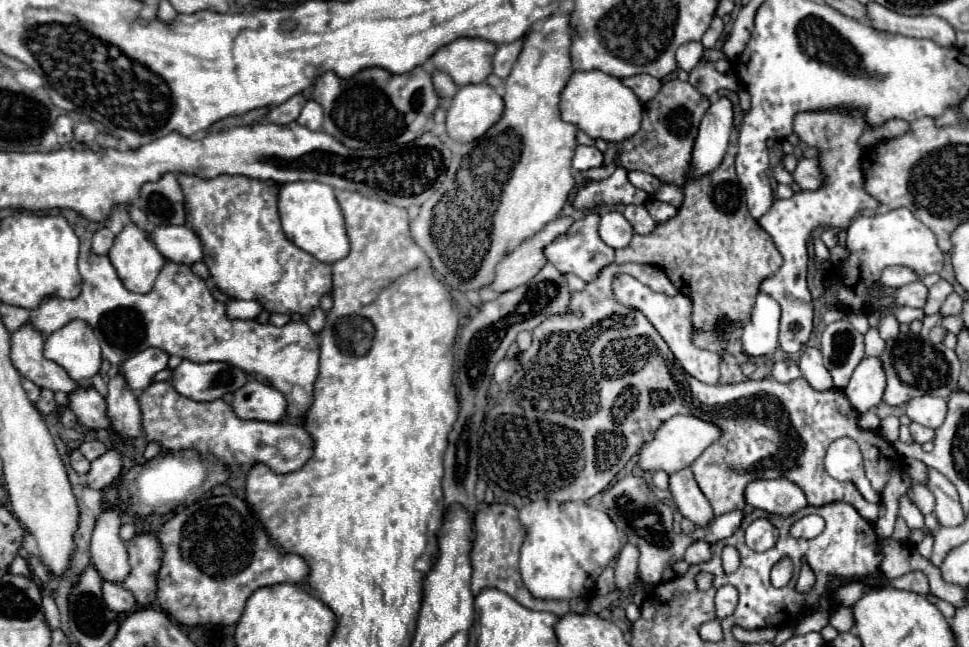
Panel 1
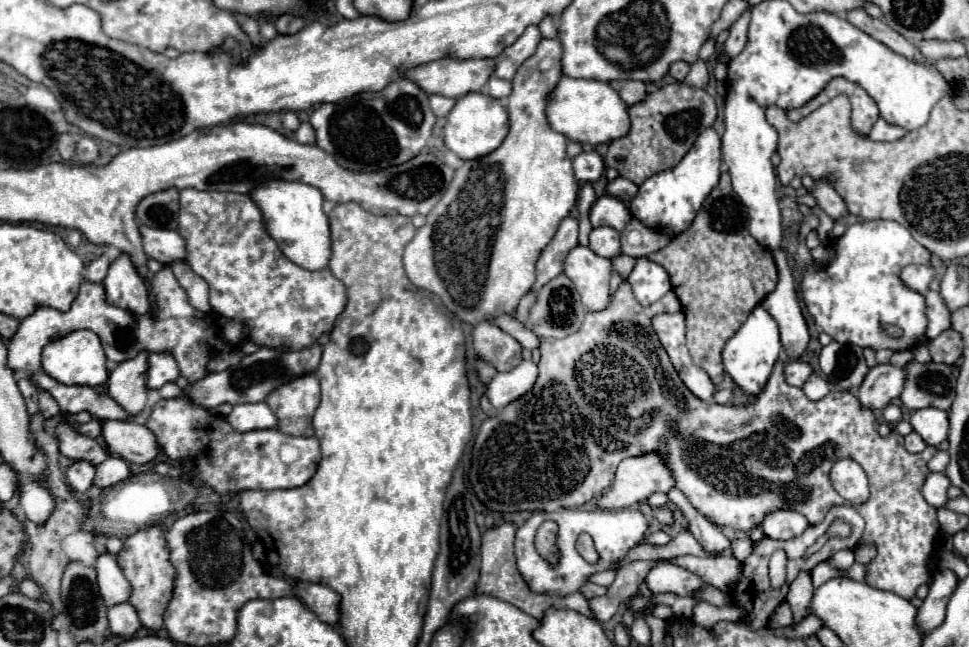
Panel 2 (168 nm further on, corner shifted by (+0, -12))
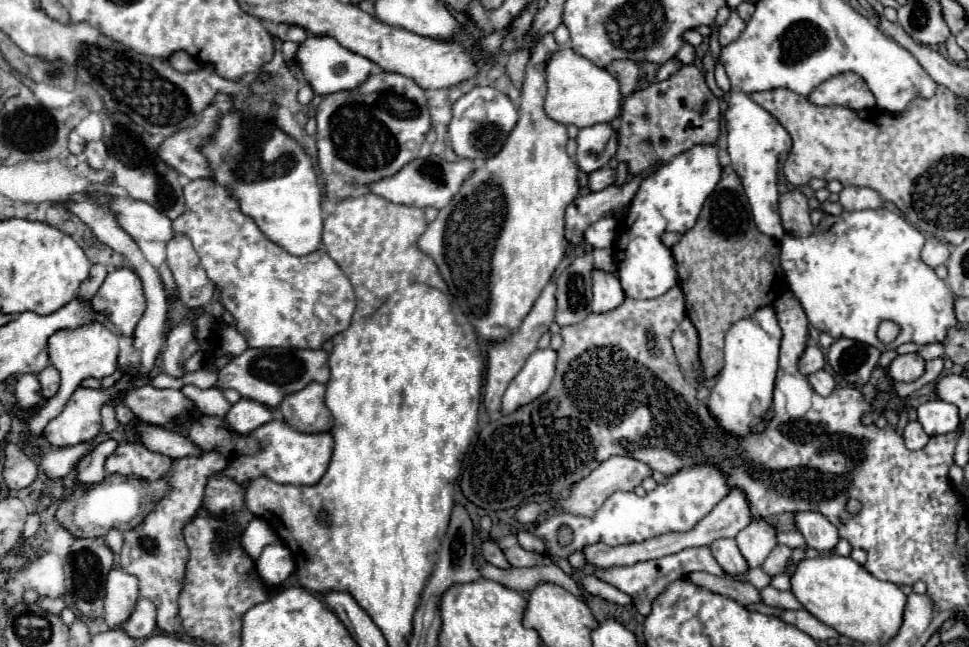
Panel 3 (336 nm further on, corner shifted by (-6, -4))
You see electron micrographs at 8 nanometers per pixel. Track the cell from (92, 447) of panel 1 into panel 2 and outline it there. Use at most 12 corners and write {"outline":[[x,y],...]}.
{"outline":[[70,422],[56,430],[60,454],[100,464],[106,450]]}

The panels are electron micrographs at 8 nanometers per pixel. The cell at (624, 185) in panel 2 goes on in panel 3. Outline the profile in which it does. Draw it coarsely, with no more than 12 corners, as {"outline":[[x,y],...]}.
{"outline":[[604,168],[590,174],[594,192],[614,184],[616,170]]}

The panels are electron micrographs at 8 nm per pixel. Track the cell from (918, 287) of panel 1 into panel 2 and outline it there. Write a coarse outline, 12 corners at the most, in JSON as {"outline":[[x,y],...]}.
{"outline":[[940,292],[926,294],[928,338],[950,328],[952,312]]}

